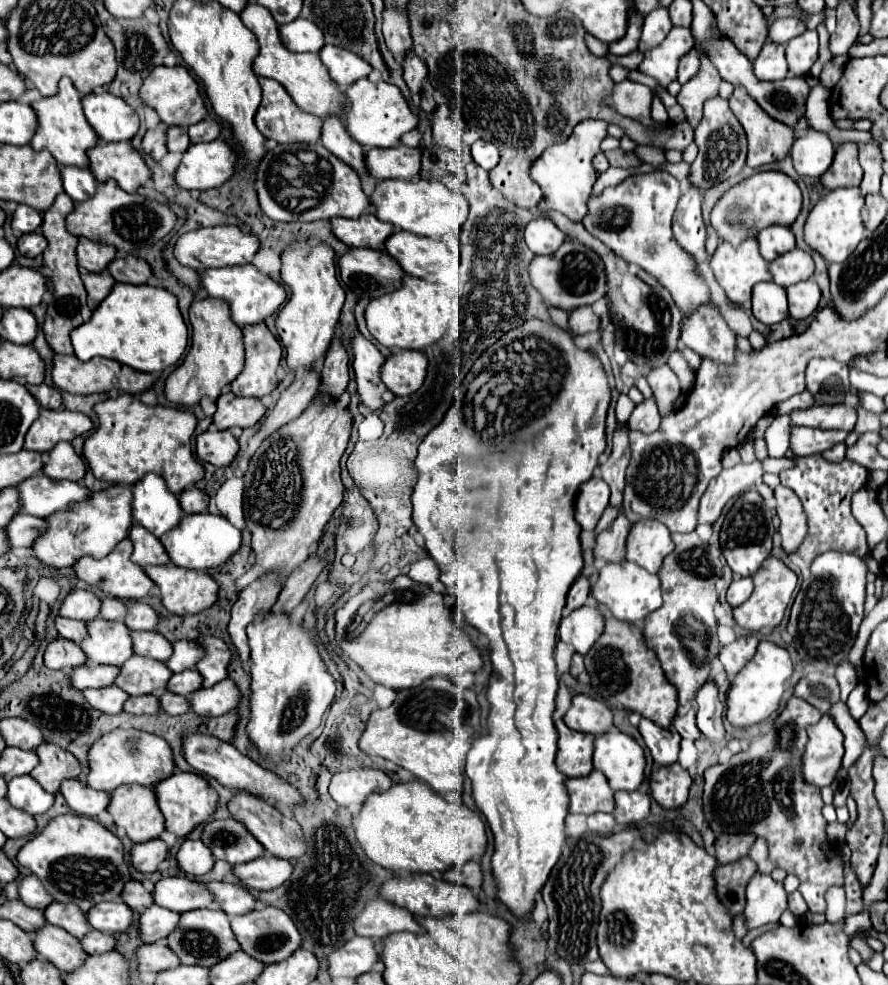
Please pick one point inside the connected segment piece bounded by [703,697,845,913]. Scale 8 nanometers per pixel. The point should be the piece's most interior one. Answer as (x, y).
(760, 791)

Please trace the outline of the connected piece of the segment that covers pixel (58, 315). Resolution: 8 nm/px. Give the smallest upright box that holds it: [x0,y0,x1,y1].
[41,193,91,353]

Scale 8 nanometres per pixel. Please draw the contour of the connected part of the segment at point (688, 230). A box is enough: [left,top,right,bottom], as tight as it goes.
[673,187,707,267]

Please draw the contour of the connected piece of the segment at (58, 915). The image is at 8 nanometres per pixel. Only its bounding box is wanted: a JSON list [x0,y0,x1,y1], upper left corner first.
[43,903,89,939]

